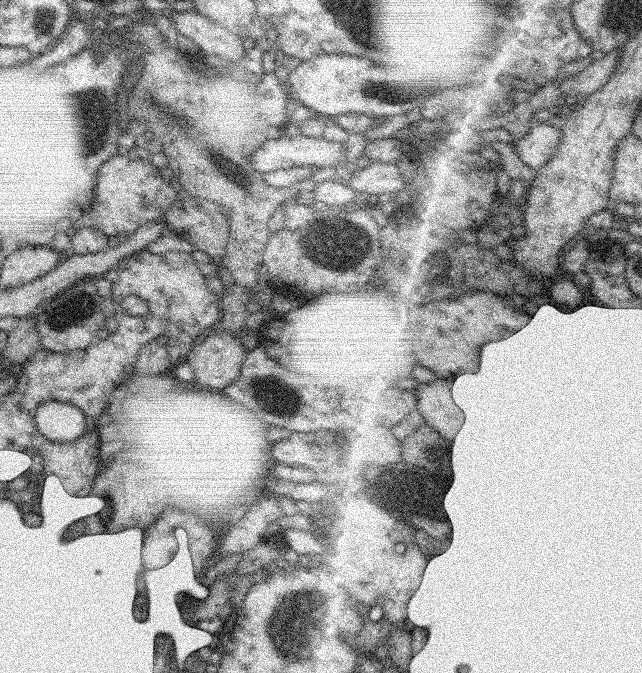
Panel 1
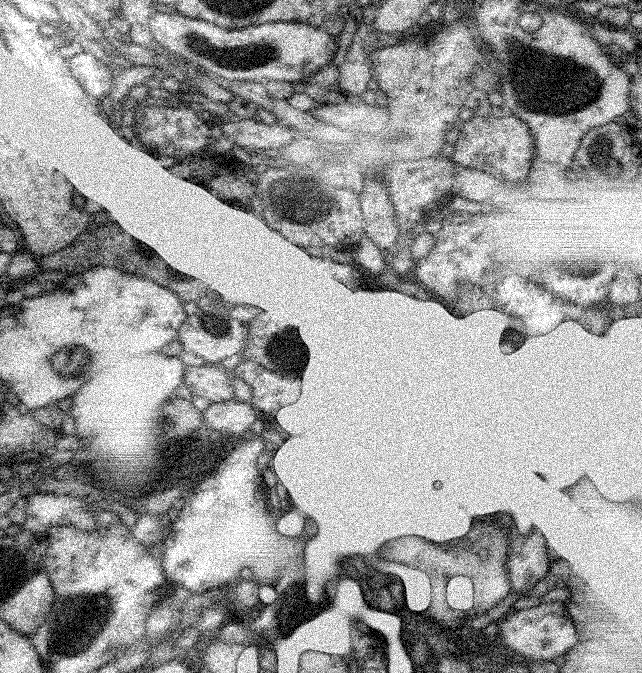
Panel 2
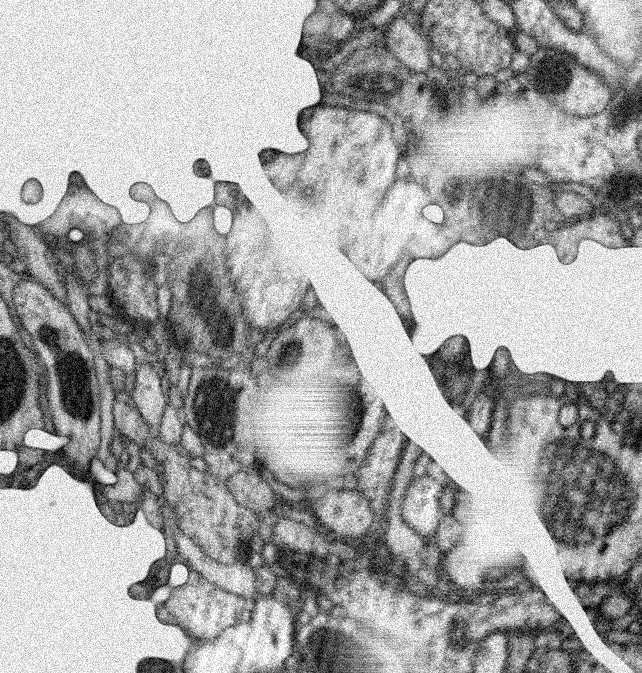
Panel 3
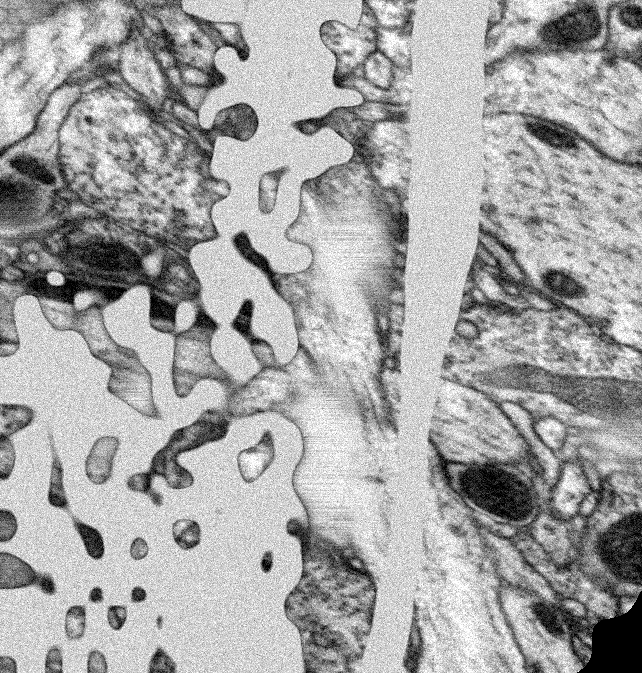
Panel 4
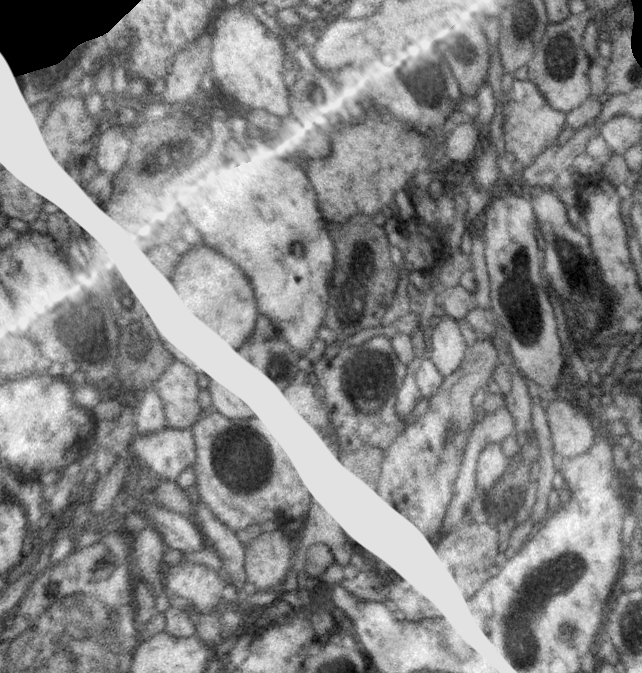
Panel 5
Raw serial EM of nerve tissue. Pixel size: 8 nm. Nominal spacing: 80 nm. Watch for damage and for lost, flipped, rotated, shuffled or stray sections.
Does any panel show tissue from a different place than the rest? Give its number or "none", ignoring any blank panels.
4

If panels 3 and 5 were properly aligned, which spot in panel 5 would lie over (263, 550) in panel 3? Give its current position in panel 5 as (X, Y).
(351, 562)

